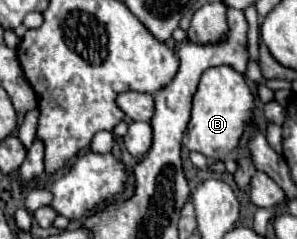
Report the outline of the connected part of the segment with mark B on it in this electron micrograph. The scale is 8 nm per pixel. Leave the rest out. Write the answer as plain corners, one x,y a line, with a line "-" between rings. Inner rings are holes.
212,66
208,68
198,84
192,100
192,118
184,136
184,146
188,150
202,152
208,158
224,158
230,154
244,134
246,122
254,116
254,96
240,72
232,66

